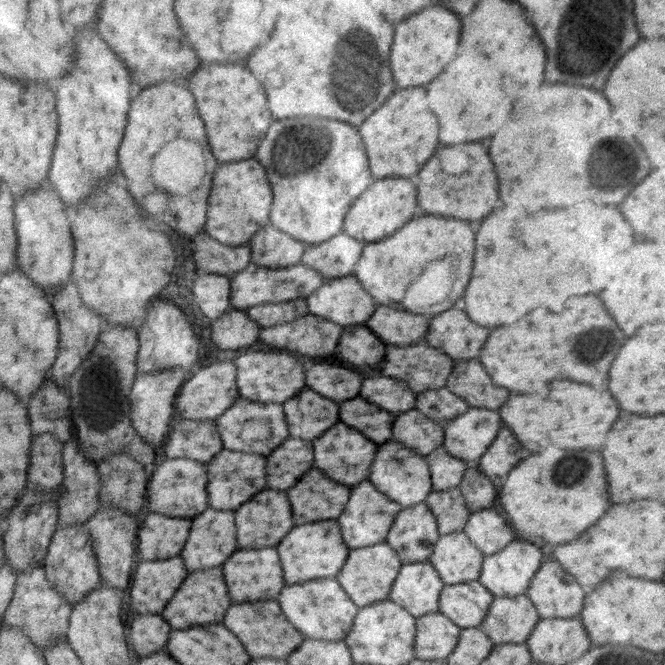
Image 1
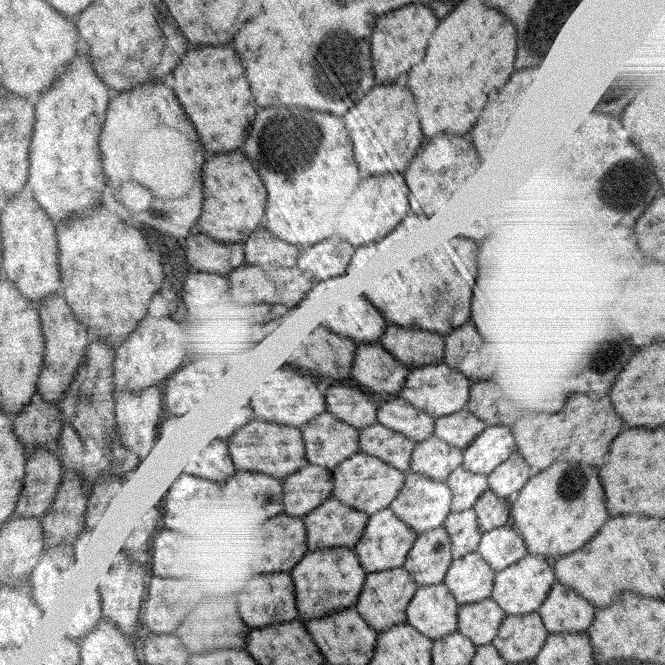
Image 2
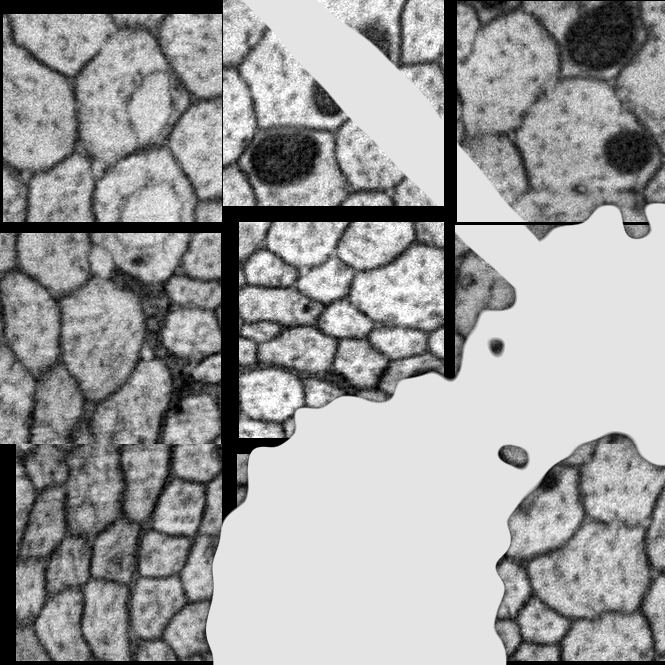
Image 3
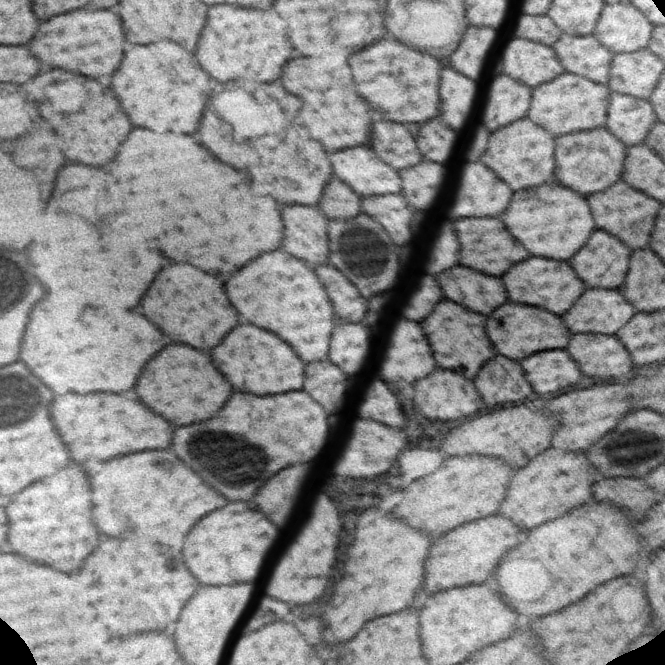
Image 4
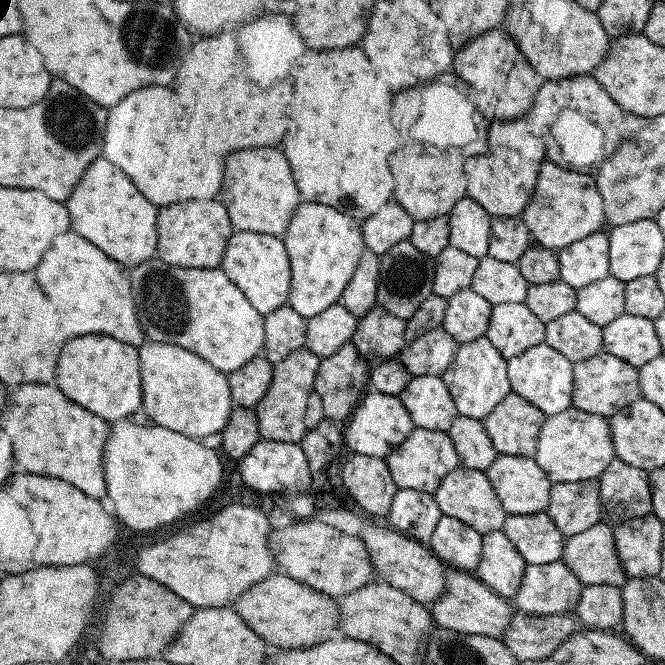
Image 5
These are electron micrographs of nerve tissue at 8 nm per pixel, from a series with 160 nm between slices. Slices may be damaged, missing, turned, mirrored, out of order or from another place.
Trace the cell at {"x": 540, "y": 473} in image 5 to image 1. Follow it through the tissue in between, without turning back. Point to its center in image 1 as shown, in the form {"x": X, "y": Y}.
{"x": 265, "y": 522}

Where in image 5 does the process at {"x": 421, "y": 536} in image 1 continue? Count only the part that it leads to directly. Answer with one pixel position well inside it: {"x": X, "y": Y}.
{"x": 575, "y": 335}

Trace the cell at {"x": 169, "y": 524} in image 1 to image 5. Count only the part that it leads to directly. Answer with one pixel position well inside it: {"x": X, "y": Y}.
{"x": 501, "y": 564}

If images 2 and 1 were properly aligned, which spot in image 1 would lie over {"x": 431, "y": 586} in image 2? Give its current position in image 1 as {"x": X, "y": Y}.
{"x": 414, "y": 569}

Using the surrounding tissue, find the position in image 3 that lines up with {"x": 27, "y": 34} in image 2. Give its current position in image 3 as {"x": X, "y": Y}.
{"x": 20, "y": 92}

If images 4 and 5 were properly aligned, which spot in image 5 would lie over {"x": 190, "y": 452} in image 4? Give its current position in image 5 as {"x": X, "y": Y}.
{"x": 141, "y": 276}

